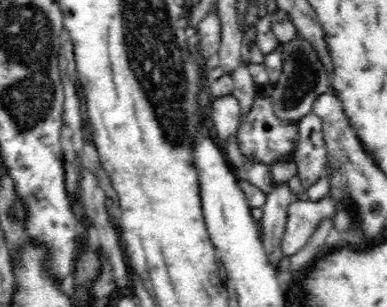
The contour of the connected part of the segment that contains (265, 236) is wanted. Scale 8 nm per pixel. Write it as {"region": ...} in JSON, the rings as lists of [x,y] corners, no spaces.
{"region":[[[288,182],[277,184],[267,194],[267,200],[258,214],[264,251],[277,271],[280,271],[279,265],[284,257],[281,252],[281,238],[286,229],[288,209],[296,199]]]}

